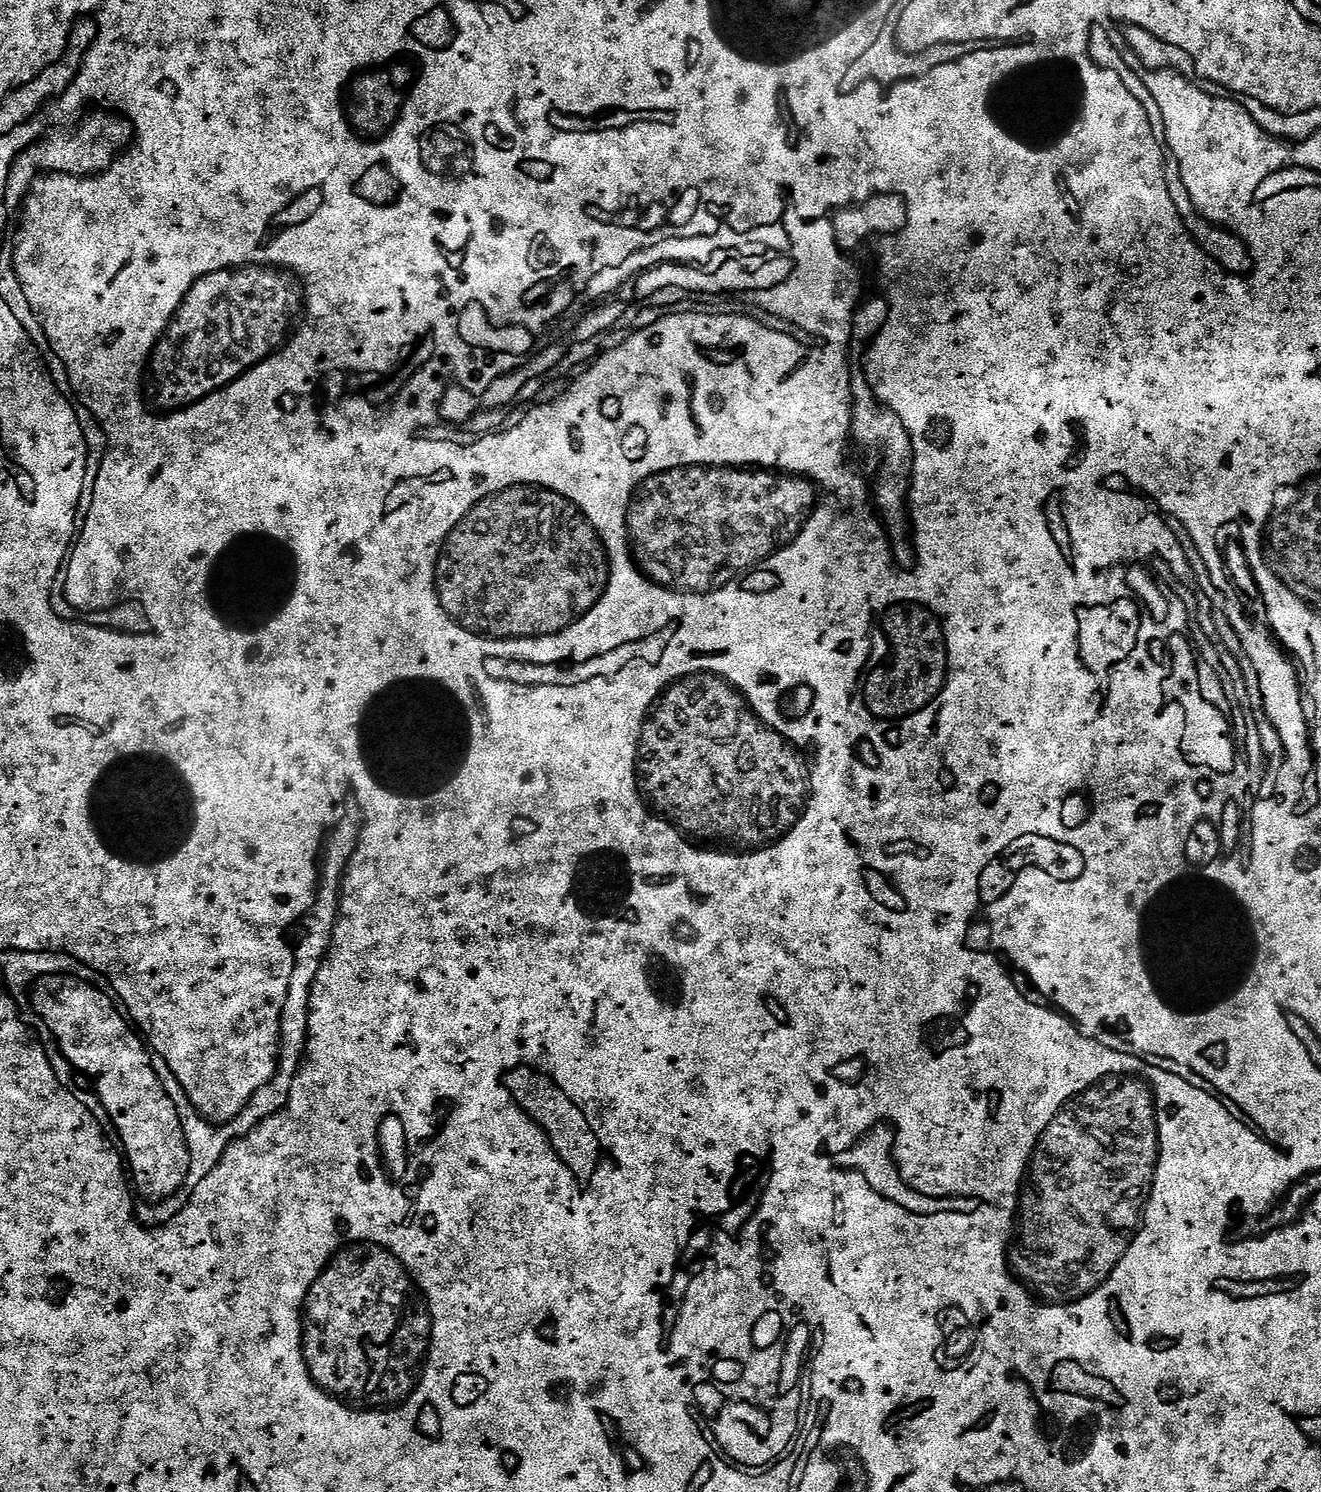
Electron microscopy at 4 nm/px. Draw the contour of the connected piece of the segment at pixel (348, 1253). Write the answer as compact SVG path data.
M353 1244L345 1246L332 1257L332 1260L324 1267L324 1272L310 1286L308 1297L302 1302L302 1319L304 1321L304 1361L308 1367L308 1373L312 1380L328 1395L337 1400L347 1402L352 1406L359 1406L364 1410L383 1410L391 1408L410 1398L410 1394L420 1385L420 1379L424 1376L424 1366L428 1363L428 1352L432 1348L432 1315L428 1313L428 1305L425 1304L415 1280L402 1266L402 1262L394 1254L386 1249L379 1248L377 1244Z

